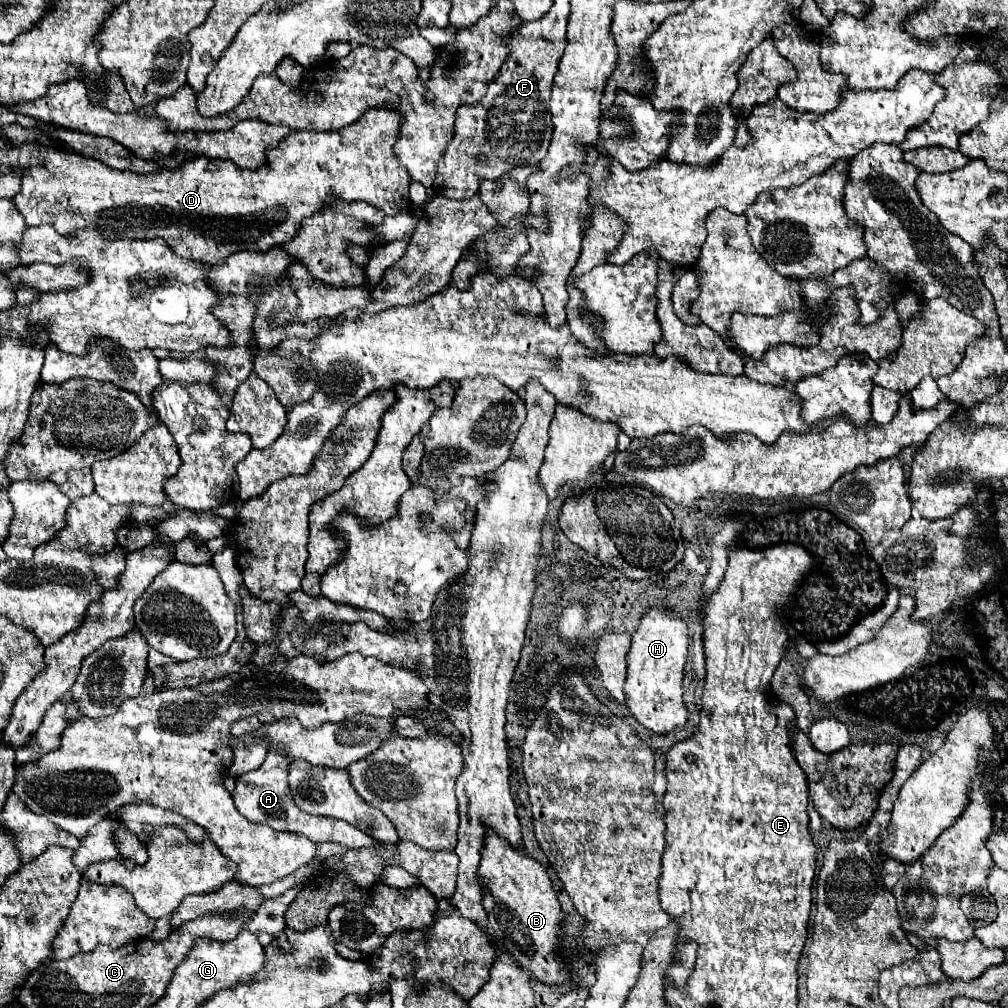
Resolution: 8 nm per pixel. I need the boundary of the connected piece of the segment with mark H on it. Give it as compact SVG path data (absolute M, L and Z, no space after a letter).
M667 605L647 607L641 615L641 623L633 633L633 645L629 651L627 665L627 707L631 715L651 729L653 733L665 735L687 721L687 709L683 703L683 669L687 661L687 623L683 615Z

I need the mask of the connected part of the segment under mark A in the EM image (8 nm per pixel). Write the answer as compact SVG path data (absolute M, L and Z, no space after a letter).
M269 751L263 765L251 773L239 775L237 785L233 791L233 801L237 811L247 817L251 823L263 823L277 831L293 831L309 837L313 843L323 841L337 841L349 849L361 849L361 847L373 847L375 841L365 835L363 831L351 827L349 823L343 823L339 819L327 819L321 815L307 815L305 811L299 811L295 807L295 801L291 799L291 789L287 783L287 767L291 765L291 759L283 759L279 751Z

